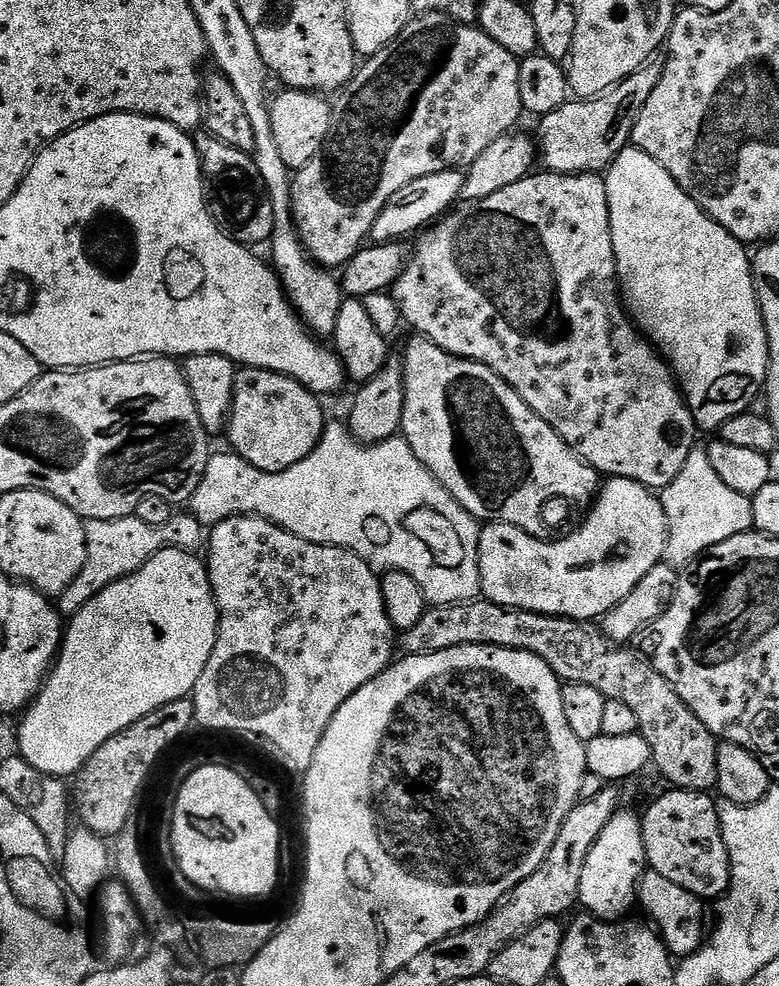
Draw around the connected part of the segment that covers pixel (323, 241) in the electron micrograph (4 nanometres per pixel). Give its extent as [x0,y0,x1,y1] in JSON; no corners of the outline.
[292,12,524,270]

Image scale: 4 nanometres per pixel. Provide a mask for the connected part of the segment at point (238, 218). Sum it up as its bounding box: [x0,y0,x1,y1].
[195,130,274,245]

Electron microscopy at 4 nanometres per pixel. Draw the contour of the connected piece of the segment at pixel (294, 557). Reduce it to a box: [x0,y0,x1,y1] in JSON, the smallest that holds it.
[190,515,394,768]

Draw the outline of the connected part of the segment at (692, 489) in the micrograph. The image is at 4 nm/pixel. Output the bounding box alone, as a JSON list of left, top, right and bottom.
[659,447,753,566]

